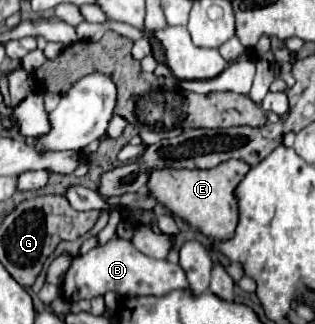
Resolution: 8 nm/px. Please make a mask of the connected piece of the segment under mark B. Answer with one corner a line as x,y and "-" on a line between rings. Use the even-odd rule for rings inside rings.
112,237
106,245
98,245
90,249
86,255
78,255
72,259
64,279
62,279
62,299
68,303
76,303
80,299
94,299
108,291
116,291
122,297
138,297
138,295
154,295
162,297
174,289
186,289
188,281
180,265
172,265
166,259
152,259
140,253
130,241

